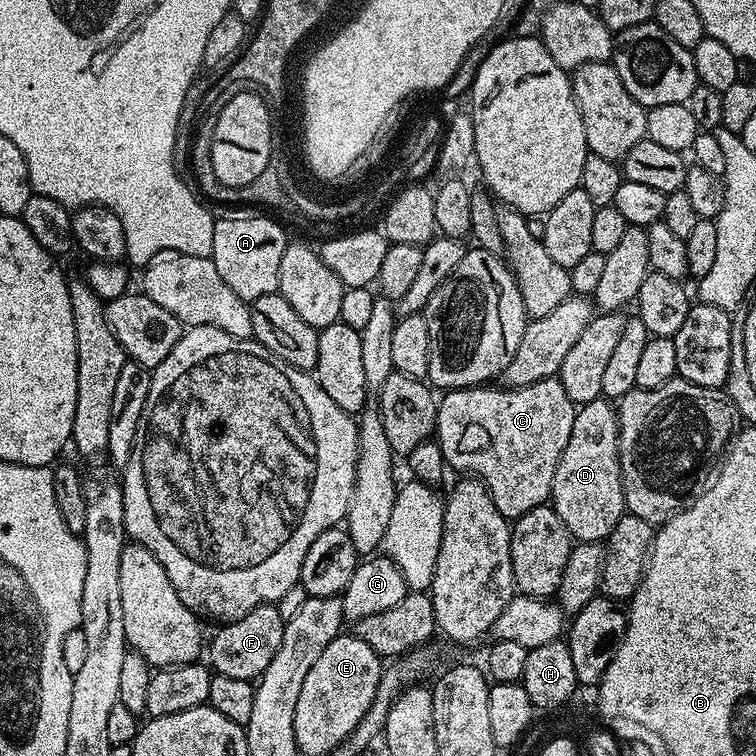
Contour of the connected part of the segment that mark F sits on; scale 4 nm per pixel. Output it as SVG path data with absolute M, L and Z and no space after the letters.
M259 604L246 618L232 620L217 627L216 637L206 644L206 660L213 673L226 678L255 681L274 662L278 646L282 646L284 619L276 604Z

